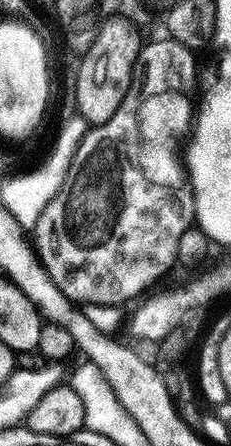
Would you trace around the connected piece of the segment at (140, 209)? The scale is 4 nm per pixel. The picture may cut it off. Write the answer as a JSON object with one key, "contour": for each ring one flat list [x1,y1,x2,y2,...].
{"contour":[[172,39,164,40,153,41,150,45,149,42,142,44,141,54,137,57,137,66,133,68,133,82,123,99,123,103,119,103,119,111,115,111,115,115,111,115,111,119,107,119,107,123,92,126,85,136,81,138,81,142,77,144,77,150,73,153,73,158,69,164,65,182,61,184,57,194,49,200,47,207,43,207,43,211,35,226,35,232,37,232,35,250,42,267,45,269,47,275,50,276,50,279,54,281,55,287,65,297,85,307,88,305,115,305,121,307,125,305,124,301,134,300,133,302,136,302,145,293,143,292,144,289,151,288,169,268,174,268,177,265,179,238,182,237,183,231,194,228,195,225,193,190,188,184,172,185,169,181,161,181,156,185,151,178,145,177,145,160,149,157,148,151,145,150,149,145,148,137,154,137,157,141,163,140,165,133,161,129,166,129,173,137,181,137,185,132,186,136,195,121,195,101,193,105,192,99,189,98,197,89,197,61,193,58,196,57,194,50,183,47,183,43,179,43,178,41]]}

